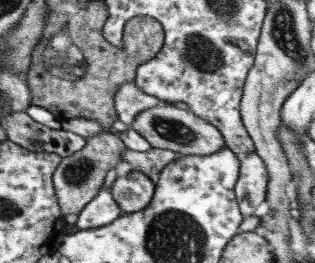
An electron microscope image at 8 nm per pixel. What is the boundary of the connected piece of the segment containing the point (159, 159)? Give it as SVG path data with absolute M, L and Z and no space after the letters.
M125 148L120 153L121 162L115 165L115 178L125 176L128 172L141 172L146 175L153 183L157 181L158 173L178 159L180 154L166 149L150 148L145 152L133 151Z

